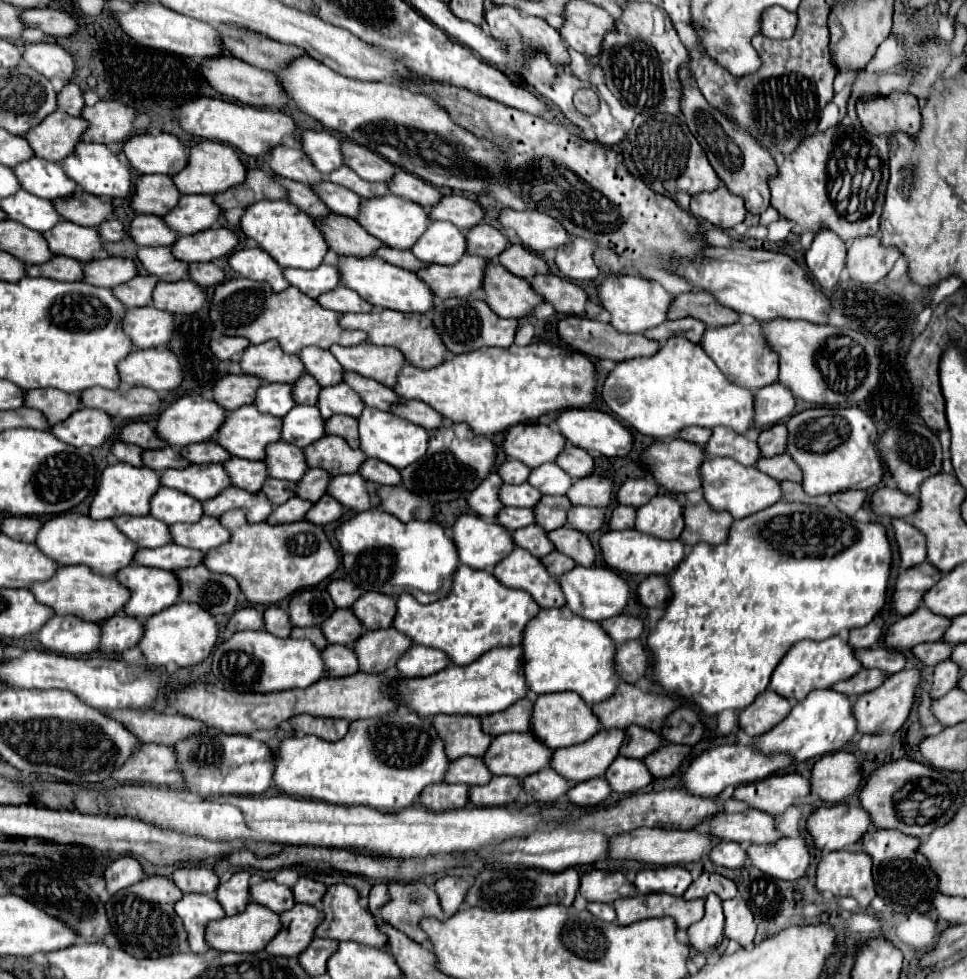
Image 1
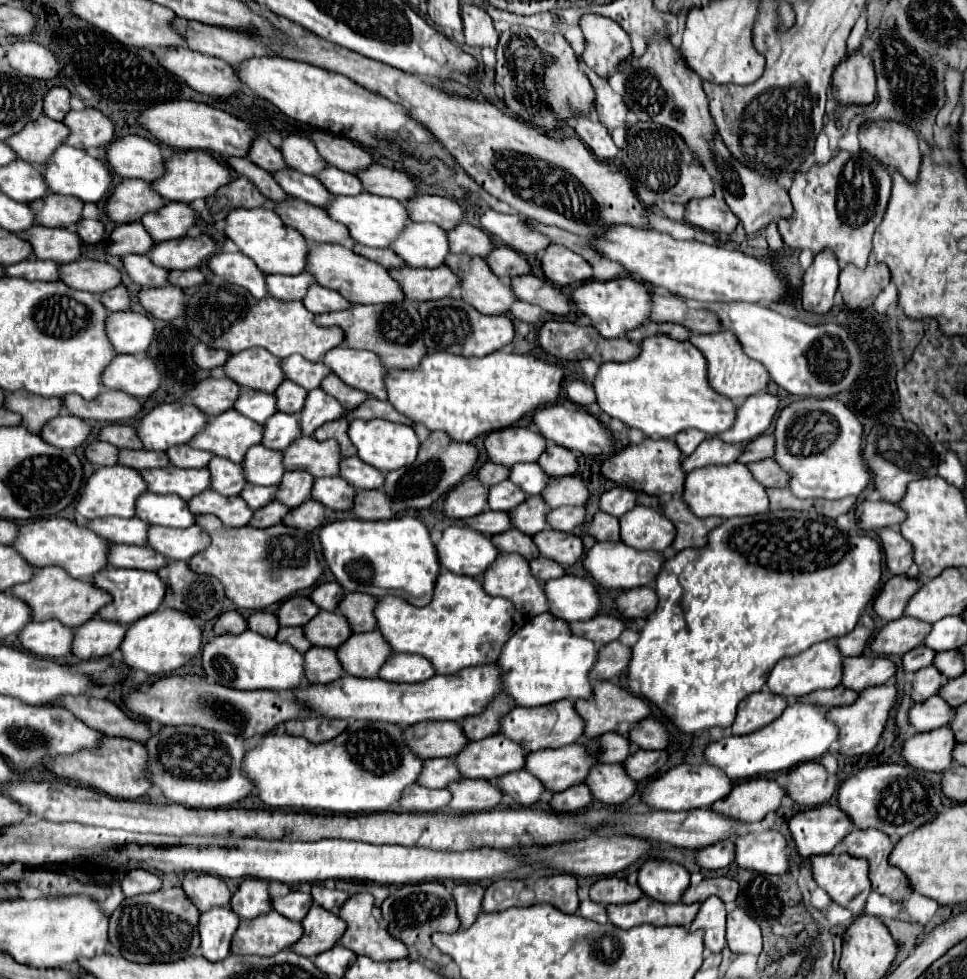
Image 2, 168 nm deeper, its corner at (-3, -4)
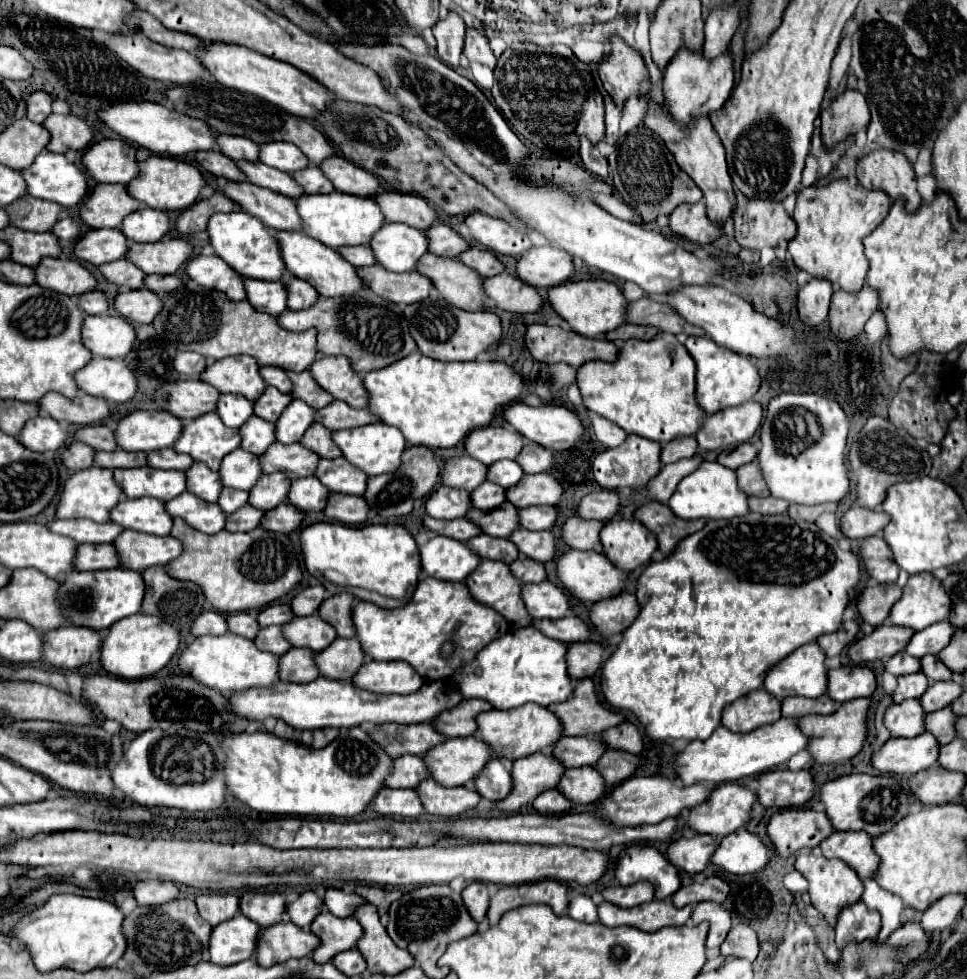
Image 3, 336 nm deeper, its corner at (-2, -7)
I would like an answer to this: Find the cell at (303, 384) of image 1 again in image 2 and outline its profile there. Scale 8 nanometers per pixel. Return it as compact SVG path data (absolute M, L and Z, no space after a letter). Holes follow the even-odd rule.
M286 379L280 383L280 389L276 389L276 409L282 413L300 413L306 395L308 395L306 389Z

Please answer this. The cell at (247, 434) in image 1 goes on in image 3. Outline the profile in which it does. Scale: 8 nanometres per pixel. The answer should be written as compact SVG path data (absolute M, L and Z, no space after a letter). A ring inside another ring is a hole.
M209 412L185 424L175 450L189 454L195 462L205 462L211 470L219 470L221 460L239 446L239 430L225 426L215 412Z

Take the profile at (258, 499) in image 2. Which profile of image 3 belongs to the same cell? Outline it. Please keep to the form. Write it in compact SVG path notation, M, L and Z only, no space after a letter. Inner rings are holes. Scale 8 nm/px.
M223 488L223 496L219 496L219 506L223 512L237 512L241 506L245 506L249 500L249 492L245 490L235 490L235 488Z

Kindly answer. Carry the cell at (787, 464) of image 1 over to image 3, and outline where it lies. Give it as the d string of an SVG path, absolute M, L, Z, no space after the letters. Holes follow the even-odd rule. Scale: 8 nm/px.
M749 462L745 466L739 466L735 472L737 472L739 488L743 492L747 492L749 496L769 496L767 482L763 480L763 472L757 462Z

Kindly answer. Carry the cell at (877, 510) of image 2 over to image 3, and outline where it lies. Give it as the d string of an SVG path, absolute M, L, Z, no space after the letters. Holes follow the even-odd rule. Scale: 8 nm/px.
M853 504L845 516L841 518L841 530L847 538L867 538L873 534L881 534L889 524L889 516L883 510L869 510Z

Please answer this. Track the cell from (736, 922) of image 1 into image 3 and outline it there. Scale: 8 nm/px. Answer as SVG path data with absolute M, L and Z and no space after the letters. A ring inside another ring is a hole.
M733 924L725 942L721 944L721 956L755 960L759 954L759 938L747 924Z

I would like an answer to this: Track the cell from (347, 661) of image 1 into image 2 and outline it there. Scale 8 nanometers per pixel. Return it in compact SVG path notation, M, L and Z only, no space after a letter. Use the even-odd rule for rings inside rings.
M312 647L308 653L304 653L304 677L310 683L332 683L342 677L340 663L336 659L336 653L332 649L324 647Z

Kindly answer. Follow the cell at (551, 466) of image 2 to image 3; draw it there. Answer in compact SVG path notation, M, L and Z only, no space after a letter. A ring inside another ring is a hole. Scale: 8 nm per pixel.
M527 442L523 446L523 452L519 454L517 462L527 474L547 472L553 466L553 452L535 444L535 442Z

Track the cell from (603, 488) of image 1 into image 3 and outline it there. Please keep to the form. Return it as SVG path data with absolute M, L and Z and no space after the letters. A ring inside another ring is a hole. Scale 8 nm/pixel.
M527 474L523 484L507 490L507 500L517 508L557 506L563 496L561 482L551 474Z

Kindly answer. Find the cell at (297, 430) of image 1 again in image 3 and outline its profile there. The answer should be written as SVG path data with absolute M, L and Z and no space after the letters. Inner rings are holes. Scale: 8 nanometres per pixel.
M251 416L251 420L247 420L247 424L243 424L241 432L243 432L243 450L253 452L257 456L265 454L265 450L277 440L275 424L267 422L259 416Z

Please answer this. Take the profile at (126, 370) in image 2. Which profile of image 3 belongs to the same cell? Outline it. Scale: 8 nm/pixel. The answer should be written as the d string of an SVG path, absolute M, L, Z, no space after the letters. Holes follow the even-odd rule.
M93 358L87 368L75 374L81 392L121 404L137 394L137 376L125 360Z

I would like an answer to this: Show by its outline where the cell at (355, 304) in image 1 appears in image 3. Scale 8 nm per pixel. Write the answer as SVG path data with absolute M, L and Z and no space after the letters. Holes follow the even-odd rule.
M291 278L291 282L287 282L287 294L289 294L287 296L287 308L289 310L311 308L319 298L317 290L299 278Z

